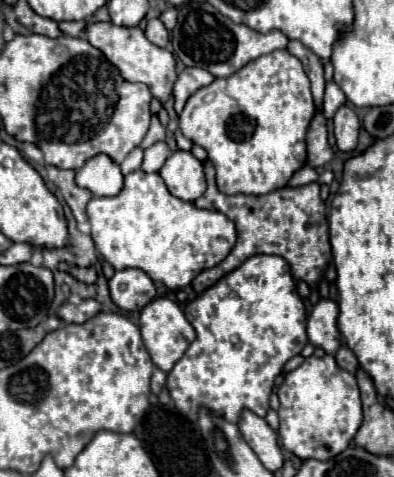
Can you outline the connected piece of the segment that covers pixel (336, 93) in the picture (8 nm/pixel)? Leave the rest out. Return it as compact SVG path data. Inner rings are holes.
M328 81L326 83L326 91L324 91L324 101L322 101L322 107L320 107L320 113L326 117L326 119L332 119L336 109L346 101L342 89L334 83L334 81Z

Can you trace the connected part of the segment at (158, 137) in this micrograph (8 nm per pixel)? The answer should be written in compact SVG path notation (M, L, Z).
M152 115L150 129L148 129L148 133L146 133L144 141L140 143L140 147L142 147L142 149L148 149L148 147L152 147L154 143L158 143L158 141L164 141L164 139L166 139L166 135L164 135L164 127L160 125L158 117L156 117L156 115Z

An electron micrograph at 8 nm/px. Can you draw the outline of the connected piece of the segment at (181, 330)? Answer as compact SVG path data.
M156 297L154 301L150 301L142 311L140 311L140 333L142 333L142 341L146 351L150 353L154 365L162 371L170 371L172 365L182 357L182 353L188 349L188 345L194 341L196 331L194 327L188 323L188 319L184 317L182 309L166 299L166 297Z

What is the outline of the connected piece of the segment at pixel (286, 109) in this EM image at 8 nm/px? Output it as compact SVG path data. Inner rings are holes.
M276 49L250 61L238 69L238 73L214 79L210 85L190 95L184 111L180 113L180 131L186 139L206 149L210 161L216 167L216 183L222 193L264 195L286 187L294 171L306 165L306 131L314 113L316 107L310 93L310 81L302 63L286 49Z

